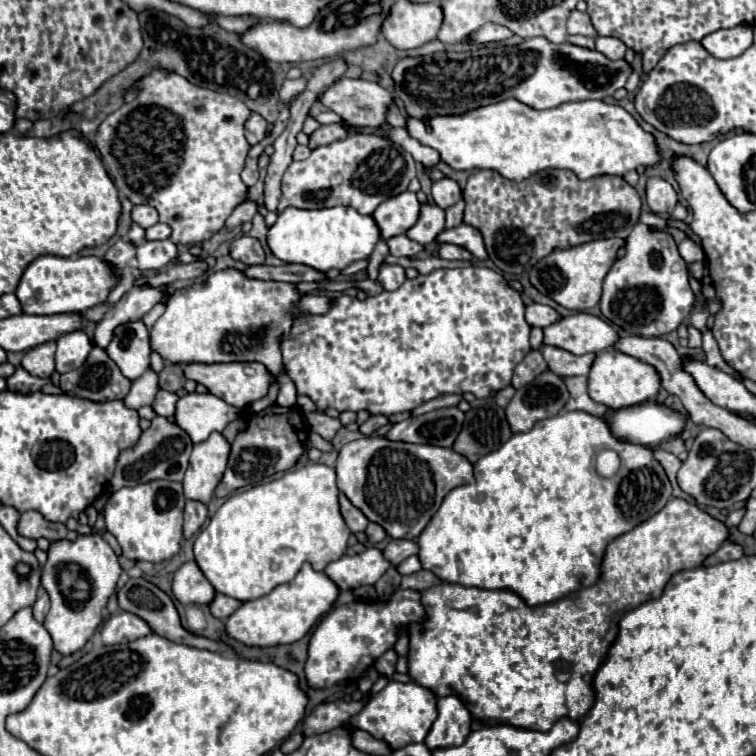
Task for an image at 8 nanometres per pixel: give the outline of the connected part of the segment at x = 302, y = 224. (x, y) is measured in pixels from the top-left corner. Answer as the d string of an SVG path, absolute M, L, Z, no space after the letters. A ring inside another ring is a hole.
M290 206L278 214L276 224L268 230L268 244L276 258L290 264L306 264L320 272L326 272L330 268L342 270L356 260L368 258L378 240L380 228L374 218L362 216L350 206L320 210L300 210Z

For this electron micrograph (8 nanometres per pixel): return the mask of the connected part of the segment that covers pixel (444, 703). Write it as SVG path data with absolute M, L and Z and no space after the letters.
M458 696L438 698L438 718L424 744L430 750L460 746L472 730L472 716Z

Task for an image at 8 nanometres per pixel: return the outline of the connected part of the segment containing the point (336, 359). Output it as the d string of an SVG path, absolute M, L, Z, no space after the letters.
M466 266L466 268L454 268L454 270L434 270L426 276L406 280L398 290L392 290L392 292L384 290L378 296L366 298L366 300L358 300L358 298L352 298L346 294L336 296L332 308L326 314L304 312L304 314L294 316L290 332L282 334L282 338L280 338L280 350L282 350L282 364L286 370L286 376L294 382L296 392L302 396L308 396L318 406L320 412L324 412L326 408L336 408L338 412L368 410L370 414L392 416L398 412L408 412L436 396L442 396L442 394L472 392L476 398L488 398L490 392L498 392L498 390L510 386L516 364L522 362L522 358L530 352L528 338L530 338L530 326L524 320L524 302L522 302L520 292L514 290L500 272L494 272L484 266Z

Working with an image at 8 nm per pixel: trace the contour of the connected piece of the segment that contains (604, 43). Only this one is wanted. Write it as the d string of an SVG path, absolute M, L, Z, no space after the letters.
M596 38L596 50L610 60L622 60L626 46L618 38Z

